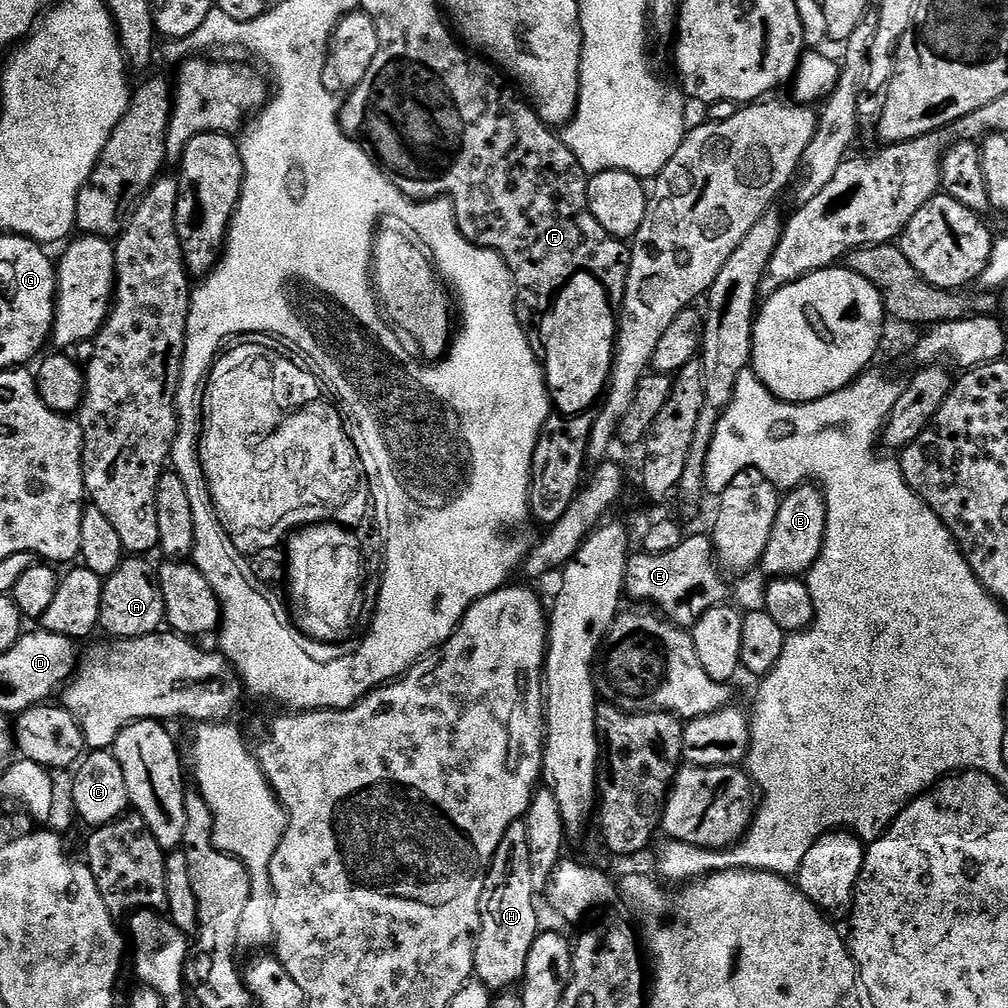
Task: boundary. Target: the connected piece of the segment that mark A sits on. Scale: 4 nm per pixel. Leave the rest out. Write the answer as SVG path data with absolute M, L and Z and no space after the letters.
M140 554L129 555L120 563L116 573L104 580L100 628L108 631L109 637L133 640L149 636L151 632L161 631L165 627L160 573L157 565L152 565L148 560L151 559Z

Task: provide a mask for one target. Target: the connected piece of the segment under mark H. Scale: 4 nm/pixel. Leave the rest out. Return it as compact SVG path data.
M515 820L494 854L480 899L480 935L476 937L474 950L474 976L485 989L492 991L493 988L493 993L515 989L523 981L526 958L530 958L530 948L542 931L540 916L536 913L536 896L538 890L530 878L528 826L524 820Z

